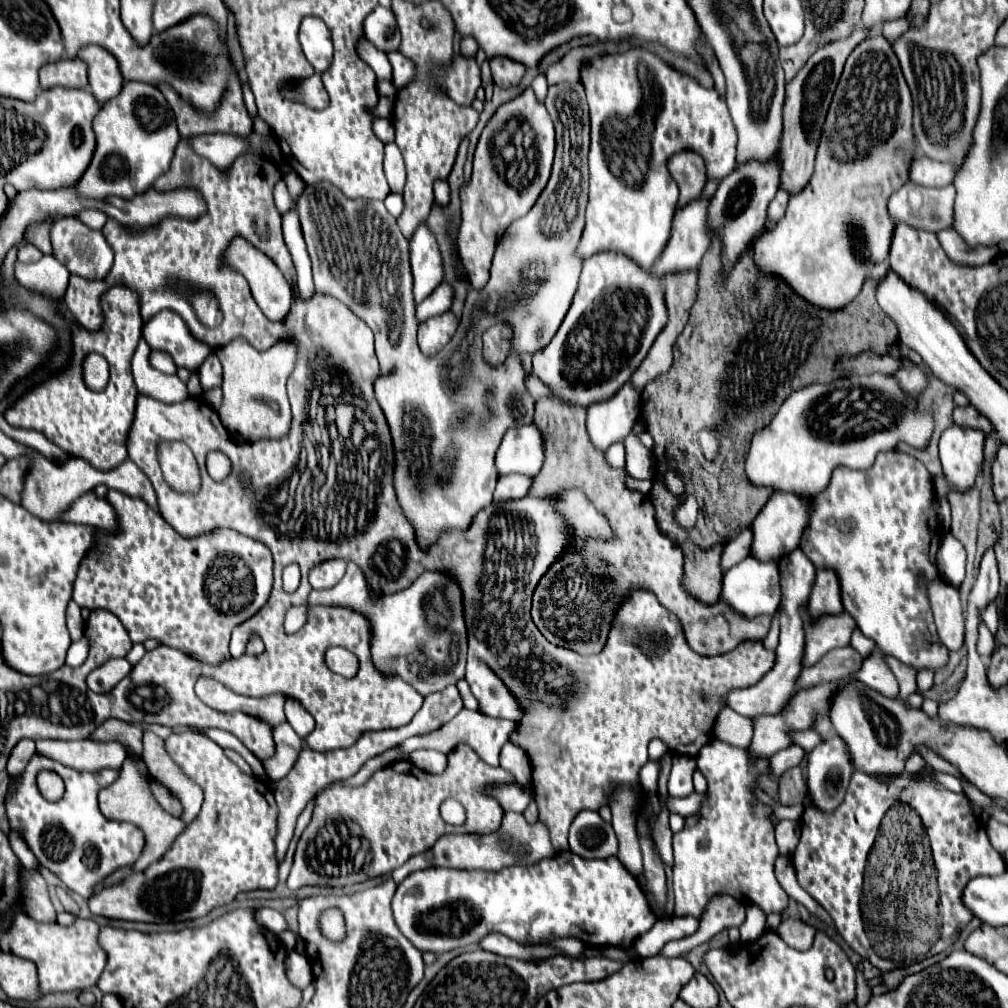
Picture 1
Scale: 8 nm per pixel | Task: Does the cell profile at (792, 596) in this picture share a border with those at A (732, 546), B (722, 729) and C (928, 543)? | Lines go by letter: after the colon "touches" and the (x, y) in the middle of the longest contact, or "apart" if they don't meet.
A: apart
B: touches (740, 713)
C: touches (808, 558)

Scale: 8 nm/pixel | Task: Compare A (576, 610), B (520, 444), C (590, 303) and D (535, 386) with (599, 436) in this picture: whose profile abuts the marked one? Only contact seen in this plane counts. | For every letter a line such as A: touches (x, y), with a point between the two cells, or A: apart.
A: touches (588, 436)
B: apart
C: touches (608, 398)
D: apart

